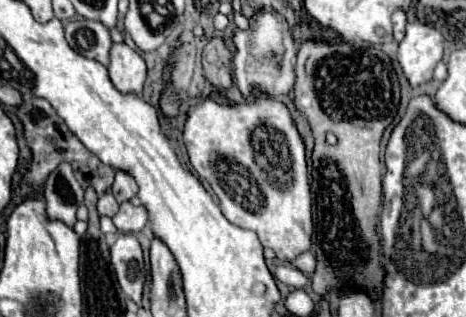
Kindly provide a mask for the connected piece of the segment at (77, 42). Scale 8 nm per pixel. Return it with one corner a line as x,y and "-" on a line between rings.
74,18
66,24
64,32
66,32
66,40
78,54
98,60
104,66
110,64
108,54
112,48
112,38
108,28
104,28
104,24
84,18

